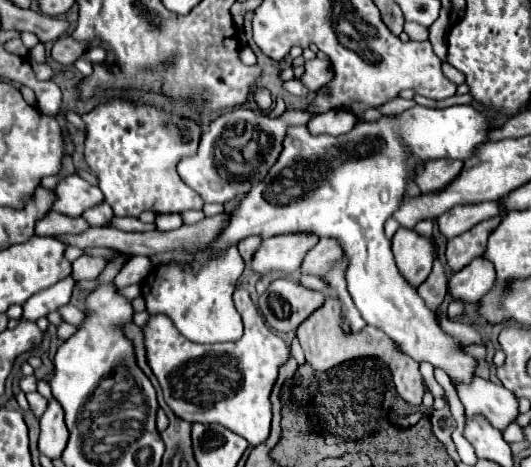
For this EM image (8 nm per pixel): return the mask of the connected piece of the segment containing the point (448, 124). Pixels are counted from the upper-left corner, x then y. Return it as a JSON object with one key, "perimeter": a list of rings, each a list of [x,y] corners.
{"perimeter":[[[415,106],[395,118],[381,118],[377,122],[357,122],[357,126],[341,136],[311,136],[305,126],[289,128],[287,138],[283,142],[283,152],[277,160],[277,164],[269,170],[269,174],[249,190],[249,194],[243,196],[243,200],[235,206],[235,210],[229,214],[225,230],[209,242],[203,250],[167,250],[161,254],[149,256],[155,268],[177,264],[177,266],[193,266],[197,254],[219,254],[225,250],[225,246],[237,246],[247,236],[259,236],[259,238],[271,238],[277,234],[317,234],[317,238],[333,238],[339,242],[343,256],[349,258],[349,270],[345,270],[347,290],[361,312],[363,320],[369,326],[375,326],[383,330],[393,342],[401,346],[405,354],[409,354],[417,362],[429,362],[437,368],[443,368],[453,380],[469,382],[475,368],[475,358],[461,352],[461,344],[443,334],[435,314],[425,306],[425,302],[419,298],[417,290],[409,286],[393,260],[391,242],[383,234],[383,224],[391,214],[399,208],[401,198],[405,196],[405,178],[415,170],[415,164],[425,162],[429,158],[457,158],[465,160],[471,156],[477,144],[487,142],[487,118],[477,112],[473,106],[451,106],[445,110],[431,110],[423,106]]]}

